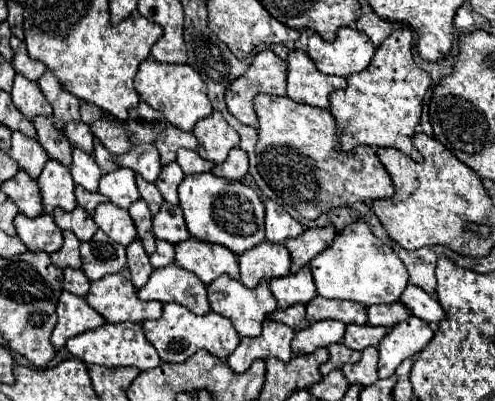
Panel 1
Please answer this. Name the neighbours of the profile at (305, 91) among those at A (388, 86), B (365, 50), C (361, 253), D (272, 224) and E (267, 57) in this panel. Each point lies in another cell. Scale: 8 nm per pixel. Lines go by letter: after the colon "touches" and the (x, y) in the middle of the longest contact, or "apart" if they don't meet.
A: touches (336, 90)
B: touches (320, 70)
C: apart
D: apart
E: touches (286, 78)

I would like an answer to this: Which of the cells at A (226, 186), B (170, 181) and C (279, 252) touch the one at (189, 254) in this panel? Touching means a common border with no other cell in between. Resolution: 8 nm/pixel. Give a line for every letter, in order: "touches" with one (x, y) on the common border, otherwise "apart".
A: touches (215, 243)
B: apart
C: touches (238, 267)

